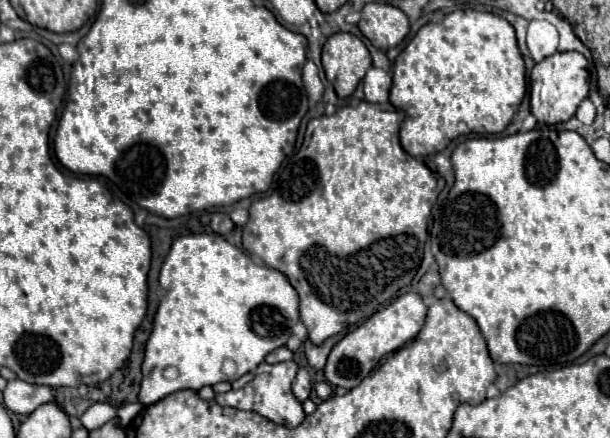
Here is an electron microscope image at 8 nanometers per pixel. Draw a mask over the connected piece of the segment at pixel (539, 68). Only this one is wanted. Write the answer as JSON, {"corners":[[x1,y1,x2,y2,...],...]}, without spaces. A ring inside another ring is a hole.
{"corners":[[578,51,554,53,534,65,530,73,530,111,540,123,553,126,574,117,580,101,586,99,590,91,586,67,588,67,588,61]]}

